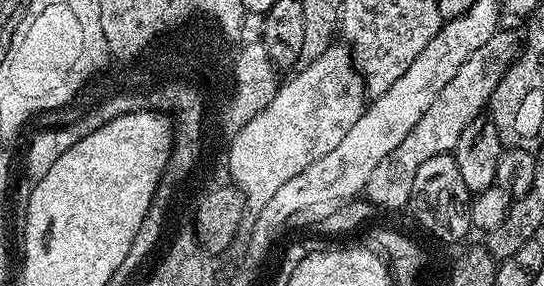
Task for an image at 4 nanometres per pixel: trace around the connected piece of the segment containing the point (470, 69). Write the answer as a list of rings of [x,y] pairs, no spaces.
[[[500,28],[496,30],[465,64],[461,64],[457,76],[437,92],[437,100],[429,104],[425,116],[413,124],[413,132],[373,168],[373,172],[367,181],[365,197],[372,207],[383,210],[399,210],[408,205],[413,192],[413,176],[417,176],[417,171],[421,169],[421,164],[425,160],[433,160],[433,156],[438,154],[450,154],[454,151],[457,140],[461,140],[461,132],[474,118],[480,117],[488,109],[493,92],[497,84],[501,84],[501,76],[510,68],[521,49],[520,35],[515,35],[513,31]]]

